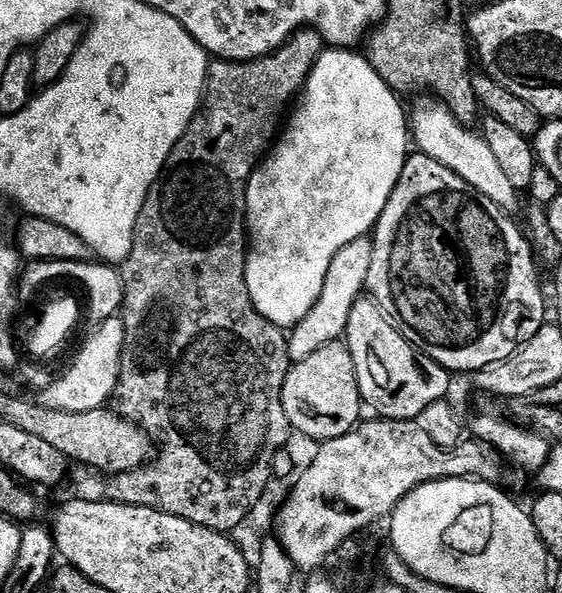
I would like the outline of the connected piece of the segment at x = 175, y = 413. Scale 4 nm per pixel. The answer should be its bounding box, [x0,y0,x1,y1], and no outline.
[108,29,324,533]

